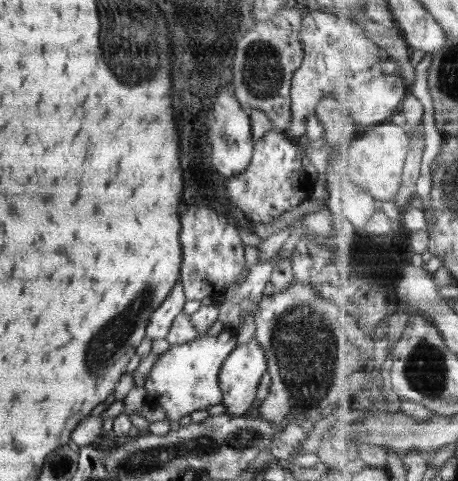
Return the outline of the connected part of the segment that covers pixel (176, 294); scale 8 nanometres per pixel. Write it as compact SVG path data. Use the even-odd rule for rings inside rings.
M178 280L164 302L151 314L149 325L146 327L146 336L153 341L165 339L176 316L182 312L185 302L183 284Z

